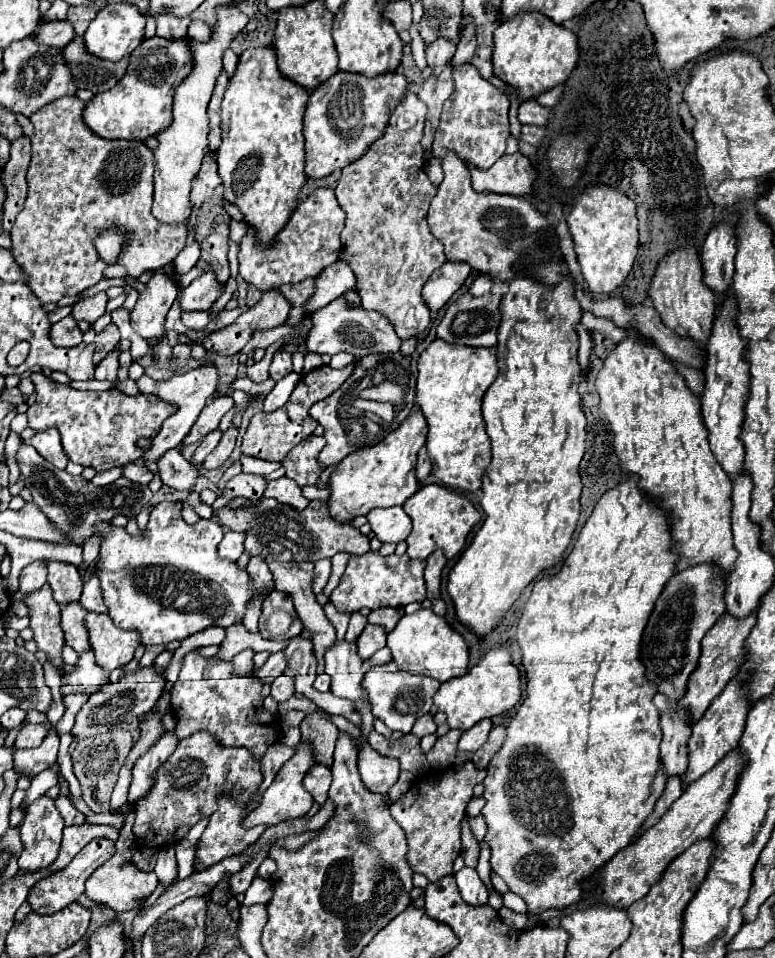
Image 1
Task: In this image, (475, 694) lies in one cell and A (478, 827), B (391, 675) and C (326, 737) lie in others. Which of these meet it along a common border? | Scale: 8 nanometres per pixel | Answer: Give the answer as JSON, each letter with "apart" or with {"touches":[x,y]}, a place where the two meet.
{"A":"apart","B":{"touches":[433,696]},"C":"apart"}

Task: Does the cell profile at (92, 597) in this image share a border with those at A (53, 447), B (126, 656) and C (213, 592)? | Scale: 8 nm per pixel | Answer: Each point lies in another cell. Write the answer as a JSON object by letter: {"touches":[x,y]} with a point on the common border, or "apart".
{"A":"apart","B":{"touches":[97,612]},"C":{"touches":[101,591]}}

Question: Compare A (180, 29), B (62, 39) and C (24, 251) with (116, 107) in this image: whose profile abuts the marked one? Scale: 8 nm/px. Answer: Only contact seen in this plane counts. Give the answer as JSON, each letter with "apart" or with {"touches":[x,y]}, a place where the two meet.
{"A":{"touches":[171,40]},"B":"apart","C":{"touches":[102,136]}}

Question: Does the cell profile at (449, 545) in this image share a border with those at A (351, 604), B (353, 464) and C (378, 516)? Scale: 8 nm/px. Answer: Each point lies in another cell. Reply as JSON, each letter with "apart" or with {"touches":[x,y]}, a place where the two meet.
{"A":{"touches":[414,558]},"B":{"touches":[411,495]},"C":{"touches":[410,519]}}

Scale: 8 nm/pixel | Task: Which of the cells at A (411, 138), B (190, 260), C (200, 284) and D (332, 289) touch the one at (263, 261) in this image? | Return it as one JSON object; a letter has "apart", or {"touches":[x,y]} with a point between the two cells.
{"A":{"touches":[344,222]},"B":"apart","C":"apart","D":{"touches":[326,267]}}

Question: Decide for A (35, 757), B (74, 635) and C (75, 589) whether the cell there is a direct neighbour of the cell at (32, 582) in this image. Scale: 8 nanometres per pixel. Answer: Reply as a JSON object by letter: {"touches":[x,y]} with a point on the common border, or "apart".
{"A":"apart","B":"apart","C":{"touches":[45,570]}}

